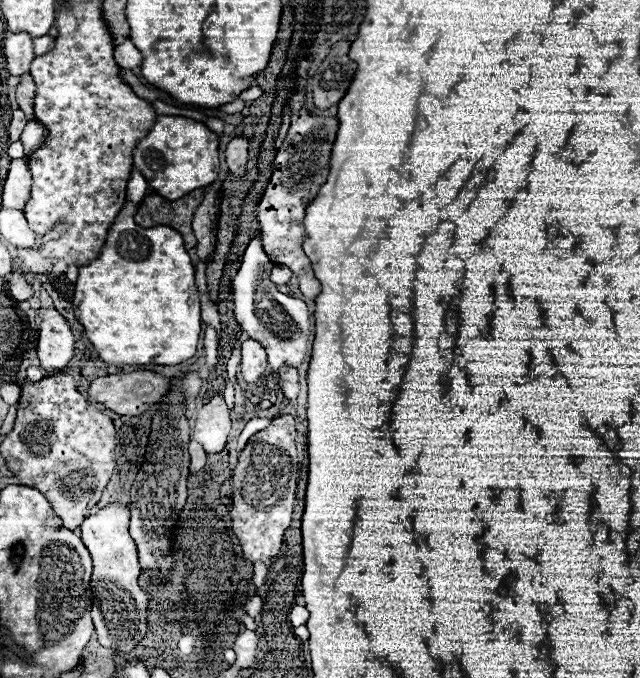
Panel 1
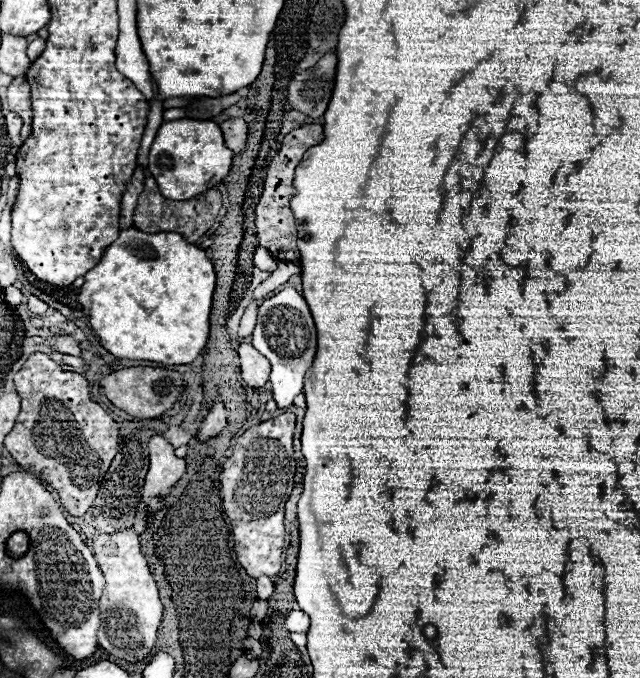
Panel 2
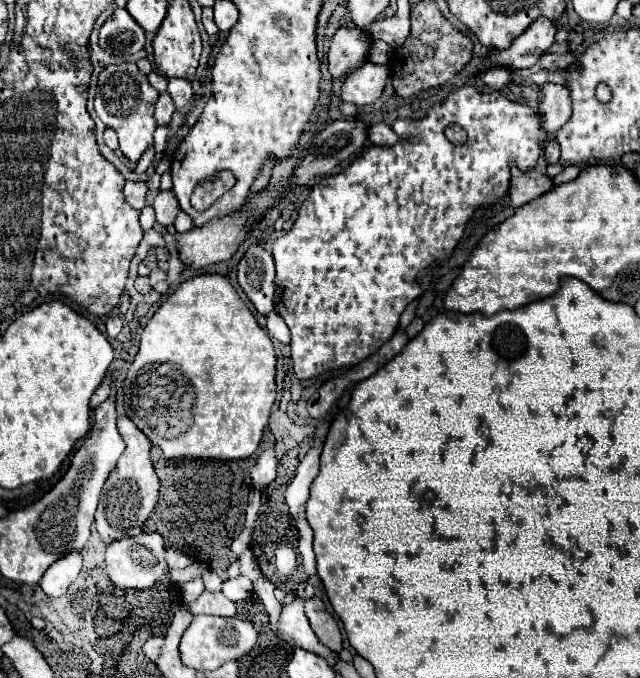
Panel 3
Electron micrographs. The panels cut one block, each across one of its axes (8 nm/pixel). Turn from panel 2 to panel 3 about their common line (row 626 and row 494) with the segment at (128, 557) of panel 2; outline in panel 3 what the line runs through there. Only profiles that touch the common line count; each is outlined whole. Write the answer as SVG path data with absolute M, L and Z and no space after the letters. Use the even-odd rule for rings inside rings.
M128 416L118 418L118 430L126 440L126 450L120 456L116 468L110 472L104 490L100 492L100 502L96 510L96 528L104 542L114 542L116 538L140 534L142 524L146 522L146 518L152 512L152 506L156 504L156 492L160 488L158 476L150 460L152 442L138 430L138 426ZM110 478L114 482L110 482Z

